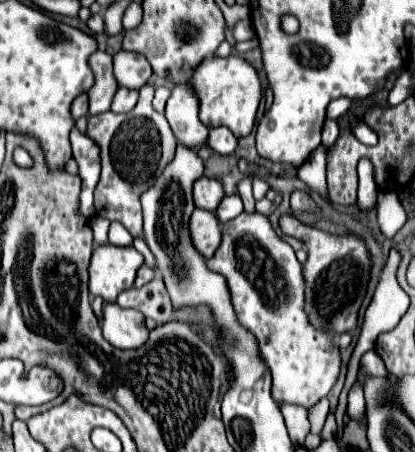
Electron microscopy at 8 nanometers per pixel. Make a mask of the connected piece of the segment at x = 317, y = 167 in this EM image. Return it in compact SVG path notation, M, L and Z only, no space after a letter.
M320 146L314 150L308 160L298 168L298 178L308 186L308 190L316 192L324 200L328 200L328 190L326 190L326 148Z

